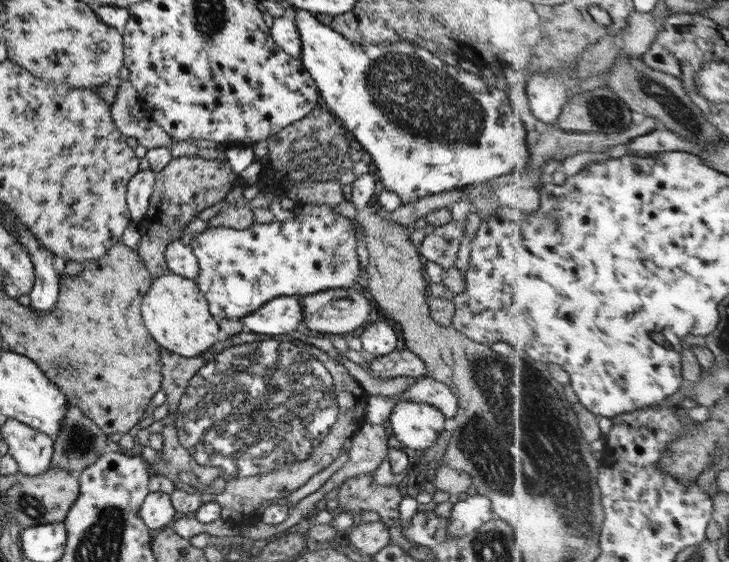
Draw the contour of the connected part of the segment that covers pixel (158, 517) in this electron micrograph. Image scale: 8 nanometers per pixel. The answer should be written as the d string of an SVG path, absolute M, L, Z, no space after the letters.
M162 492L148 493L140 507L139 515L150 529L166 528L172 519L177 518L170 495Z

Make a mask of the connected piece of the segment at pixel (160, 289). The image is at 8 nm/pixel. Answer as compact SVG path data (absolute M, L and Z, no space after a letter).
M168 273L153 279L150 288L143 298L141 315L146 328L158 344L170 352L183 357L192 358L200 356L223 336L218 326L218 319L209 311L209 302L195 281L176 274Z

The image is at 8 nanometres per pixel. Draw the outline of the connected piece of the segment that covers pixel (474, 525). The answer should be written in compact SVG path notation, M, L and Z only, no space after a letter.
M481 494L465 495L450 511L448 530L453 539L457 539L476 531L482 524L495 517L489 497Z

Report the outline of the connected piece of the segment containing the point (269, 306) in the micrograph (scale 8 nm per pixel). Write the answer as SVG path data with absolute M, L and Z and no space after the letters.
M279 296L241 319L244 333L290 334L303 326L301 296Z

